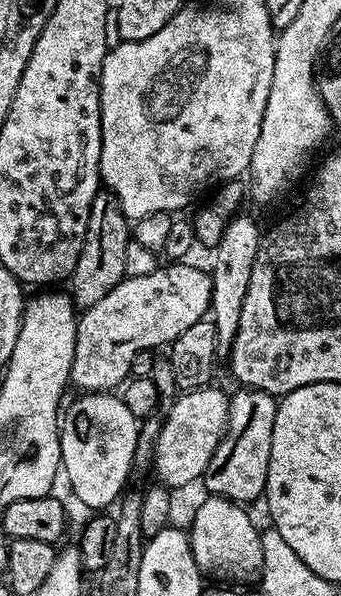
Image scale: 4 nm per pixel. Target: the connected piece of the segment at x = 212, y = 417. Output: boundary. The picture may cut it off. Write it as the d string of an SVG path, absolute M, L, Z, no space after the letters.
M215 385L195 387L193 391L179 394L172 405L159 439L155 445L153 474L158 474L157 482L169 489L186 487L189 483L197 484L212 461L212 453L220 445L226 434L226 422L230 412L230 401L227 392L222 392Z

